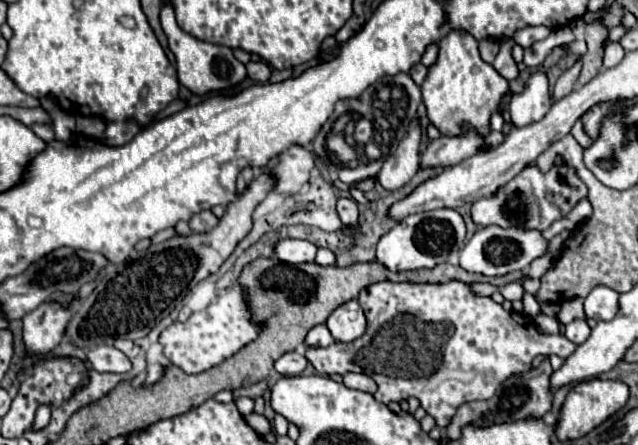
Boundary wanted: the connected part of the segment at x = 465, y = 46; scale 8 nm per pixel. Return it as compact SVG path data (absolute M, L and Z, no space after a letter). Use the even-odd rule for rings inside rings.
M451 29L439 41L437 61L429 67L429 73L421 83L421 93L431 123L443 135L459 135L469 127L475 127L485 137L489 133L489 117L501 105L501 97L509 93L509 83L479 57L477 39L471 33Z

